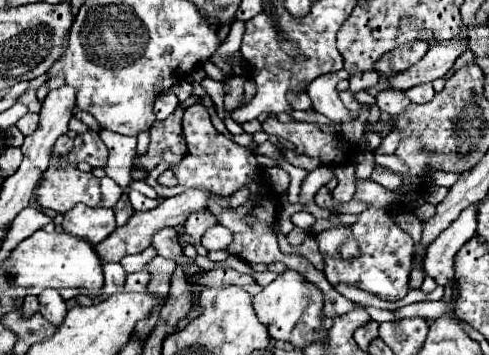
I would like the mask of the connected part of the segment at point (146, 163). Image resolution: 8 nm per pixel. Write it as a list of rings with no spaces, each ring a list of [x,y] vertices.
[[[175,110],[169,120],[155,122],[151,126],[151,144],[149,152],[143,156],[135,156],[135,164],[143,170],[151,170],[157,162],[179,162],[185,156],[185,142],[181,136],[181,114],[183,110]]]

